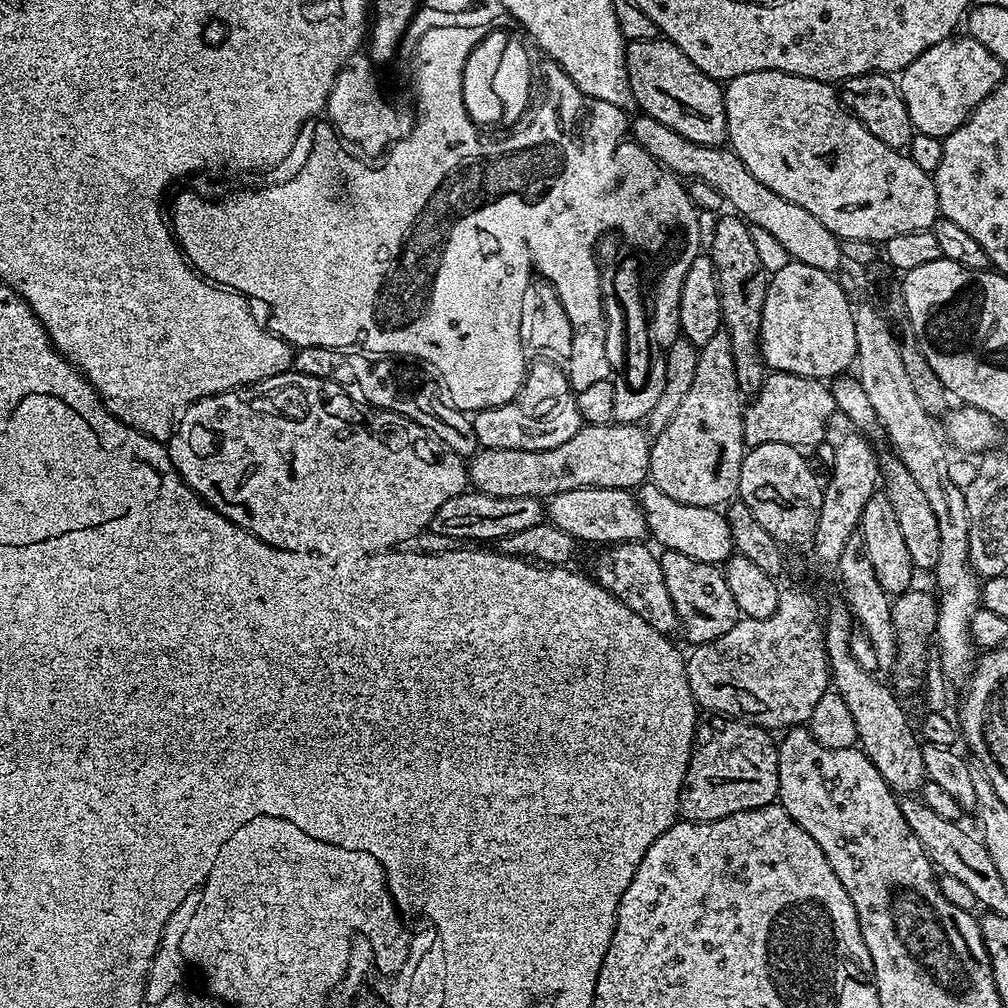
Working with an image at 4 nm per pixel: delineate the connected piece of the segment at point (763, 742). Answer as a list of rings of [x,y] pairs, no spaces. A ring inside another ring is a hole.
[[[704,712],[696,721],[692,757],[684,779],[687,803],[689,800],[697,804],[699,815],[705,820],[726,818],[730,814],[777,803],[780,749],[777,741],[772,741],[772,736],[769,729],[759,728],[756,724],[746,724],[719,712]]]

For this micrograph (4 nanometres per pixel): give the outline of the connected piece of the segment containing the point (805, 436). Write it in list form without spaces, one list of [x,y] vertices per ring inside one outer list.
[[[769,371],[765,375],[763,387],[751,397],[751,400],[752,405],[749,403],[743,409],[744,442],[748,446],[765,444],[766,442],[782,442],[801,450],[815,449],[816,445],[825,443],[830,418],[837,415],[834,394],[825,381],[806,378],[789,372]]]

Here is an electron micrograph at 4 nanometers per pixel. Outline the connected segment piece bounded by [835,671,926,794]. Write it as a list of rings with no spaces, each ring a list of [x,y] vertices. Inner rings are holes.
[[[866,671],[864,676],[840,676],[840,684],[835,689],[846,702],[850,713],[854,717],[854,724],[858,732],[861,751],[867,754],[875,768],[882,774],[883,778],[891,787],[900,794],[914,794],[921,791],[926,783],[926,768],[923,766],[923,752],[921,741],[910,726],[910,722],[898,701],[899,697],[885,683],[878,682],[871,671]]]

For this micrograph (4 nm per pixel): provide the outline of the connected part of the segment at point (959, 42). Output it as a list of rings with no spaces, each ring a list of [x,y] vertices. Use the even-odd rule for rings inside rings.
[[[953,34],[930,46],[899,73],[900,93],[916,132],[946,137],[968,121],[974,109],[1005,79],[1006,66],[982,42],[967,34]]]

